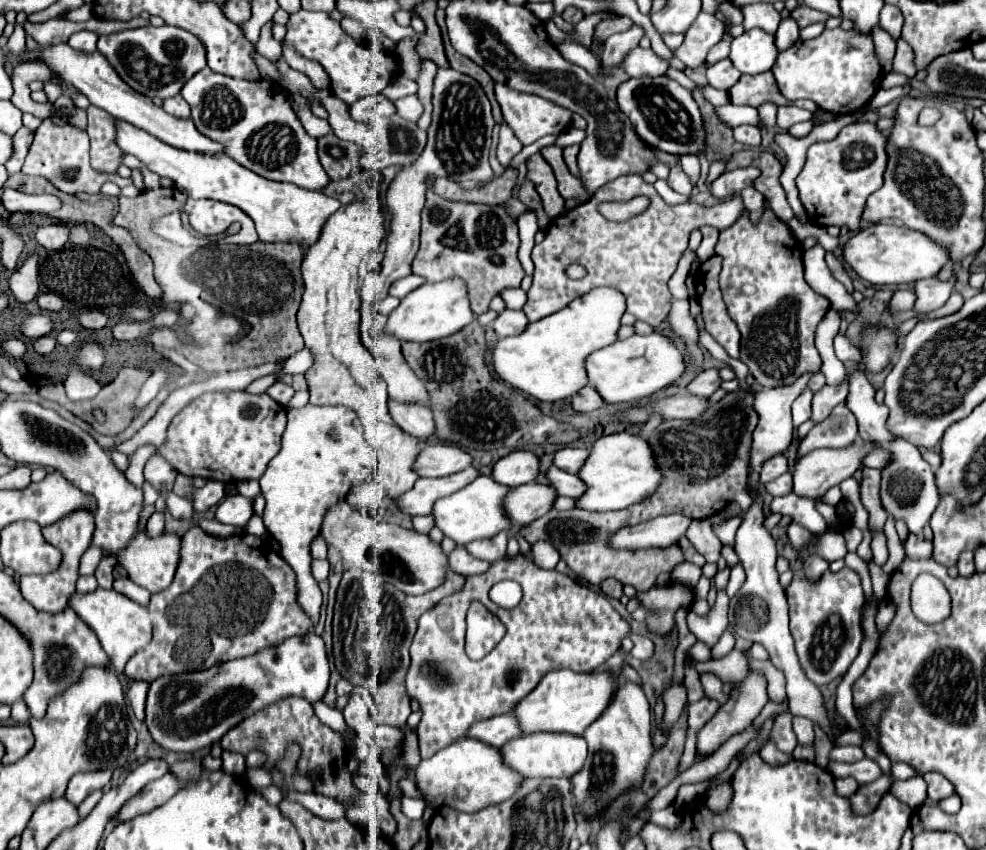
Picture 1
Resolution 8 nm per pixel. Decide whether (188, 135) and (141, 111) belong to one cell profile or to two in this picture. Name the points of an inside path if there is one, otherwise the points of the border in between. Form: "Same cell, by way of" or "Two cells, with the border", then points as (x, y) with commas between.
Same cell, by way of (164, 123)

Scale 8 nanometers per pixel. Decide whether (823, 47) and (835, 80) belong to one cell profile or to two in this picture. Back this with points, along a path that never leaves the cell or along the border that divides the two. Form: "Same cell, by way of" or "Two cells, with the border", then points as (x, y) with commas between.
Same cell, by way of (837, 73)

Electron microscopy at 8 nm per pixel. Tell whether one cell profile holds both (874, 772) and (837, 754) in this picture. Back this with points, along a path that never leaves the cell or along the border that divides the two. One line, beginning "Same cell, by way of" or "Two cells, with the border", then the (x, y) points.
Two cells, with the border (830, 761), (854, 763), (863, 760), (865, 757)

